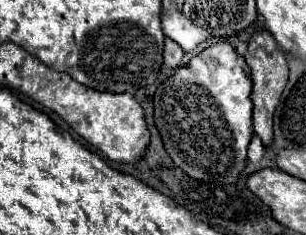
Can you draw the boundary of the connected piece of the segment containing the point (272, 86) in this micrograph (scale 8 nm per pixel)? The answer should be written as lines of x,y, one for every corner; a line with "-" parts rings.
255,30
251,40
249,40
249,46
247,46
247,52
245,52
245,60
251,68
251,78
253,78
253,94
251,94
251,100
253,100
253,128
255,132
259,134
259,138
263,140
263,144
269,144
273,140
273,112
275,112
275,106
279,102
279,96
287,84
287,74
289,74
289,68
287,68
287,62
285,62
285,54
279,50
275,38
267,32
267,30

